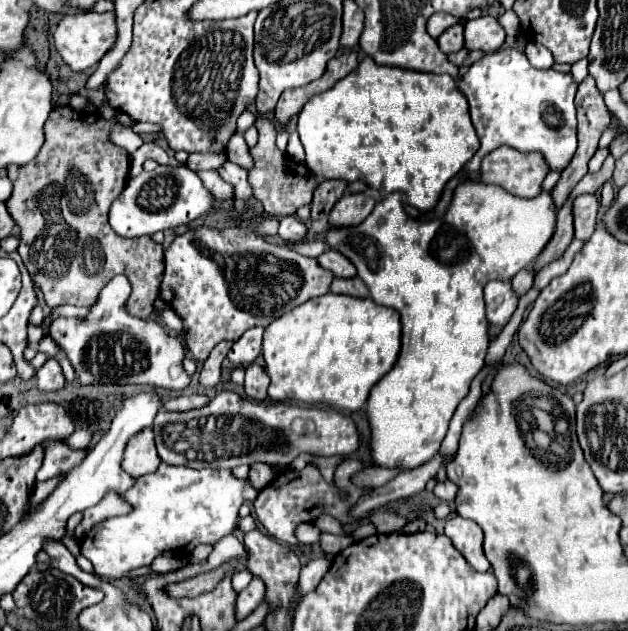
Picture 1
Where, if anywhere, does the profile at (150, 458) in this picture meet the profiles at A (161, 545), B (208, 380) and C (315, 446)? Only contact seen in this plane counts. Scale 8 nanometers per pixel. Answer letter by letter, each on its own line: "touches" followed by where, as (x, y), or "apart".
A: touches (151, 471)
B: apart
C: touches (155, 444)

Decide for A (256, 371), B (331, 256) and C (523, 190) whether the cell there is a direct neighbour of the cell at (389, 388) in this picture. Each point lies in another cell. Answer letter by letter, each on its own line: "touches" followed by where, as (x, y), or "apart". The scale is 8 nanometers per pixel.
A: apart
B: touches (345, 256)
C: touches (507, 191)

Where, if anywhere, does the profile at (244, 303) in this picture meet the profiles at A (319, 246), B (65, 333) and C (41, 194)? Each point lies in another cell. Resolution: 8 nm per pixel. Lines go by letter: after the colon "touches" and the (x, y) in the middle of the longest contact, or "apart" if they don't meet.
A: touches (300, 253)
B: touches (183, 343)
C: touches (163, 272)

